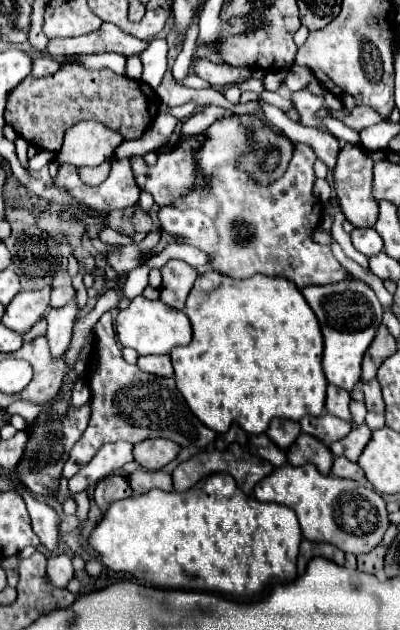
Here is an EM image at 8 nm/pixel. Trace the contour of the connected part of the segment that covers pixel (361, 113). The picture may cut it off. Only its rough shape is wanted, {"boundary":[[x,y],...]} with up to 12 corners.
{"boundary":[[371,107],[331,111],[347,127],[361,131],[383,121]]}

